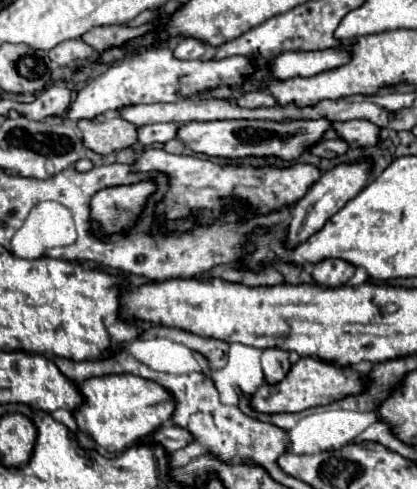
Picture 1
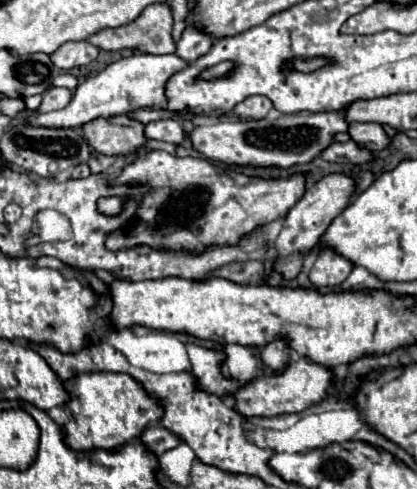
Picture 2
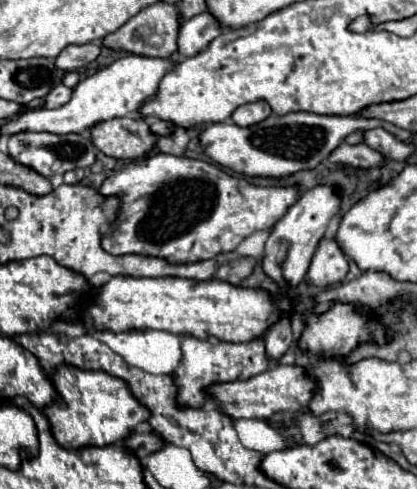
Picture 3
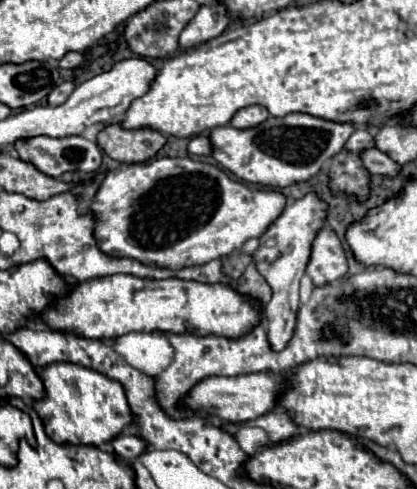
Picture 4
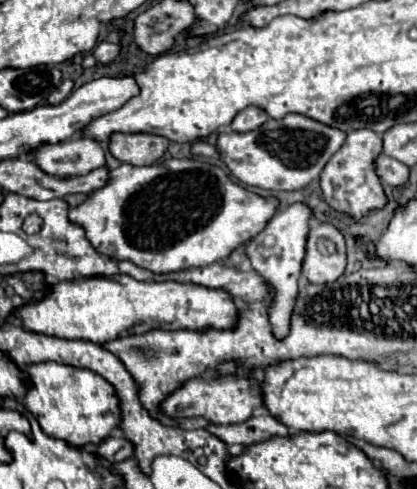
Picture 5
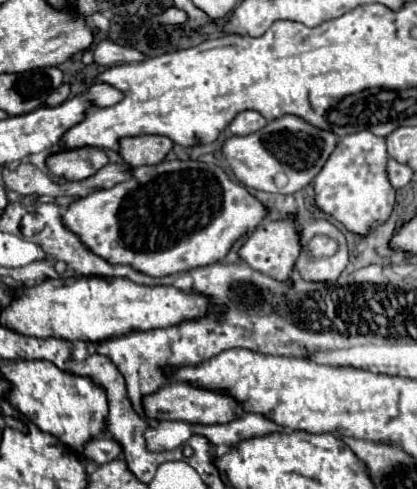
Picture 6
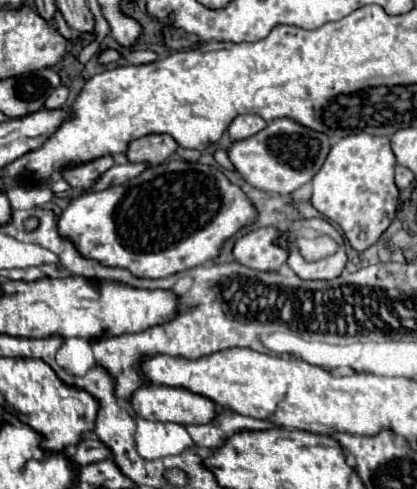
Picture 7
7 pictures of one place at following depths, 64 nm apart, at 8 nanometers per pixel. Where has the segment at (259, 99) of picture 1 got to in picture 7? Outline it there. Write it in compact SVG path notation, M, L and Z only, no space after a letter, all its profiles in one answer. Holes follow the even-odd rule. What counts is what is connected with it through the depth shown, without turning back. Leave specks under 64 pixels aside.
M244 114L232 120L228 134L232 140L246 140L248 136L254 136L256 132L260 132L260 128L266 128L266 120L262 120L256 114Z

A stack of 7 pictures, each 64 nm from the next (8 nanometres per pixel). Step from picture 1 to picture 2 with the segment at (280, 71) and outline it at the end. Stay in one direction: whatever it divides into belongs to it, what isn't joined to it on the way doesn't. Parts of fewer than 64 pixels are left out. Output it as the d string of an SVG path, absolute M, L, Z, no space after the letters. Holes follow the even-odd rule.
M314 58L314 60L294 60L288 68L300 70L300 72L310 72L310 70L320 68L320 66L324 66L324 64L326 64L326 62L324 62L324 60L318 60L318 58Z

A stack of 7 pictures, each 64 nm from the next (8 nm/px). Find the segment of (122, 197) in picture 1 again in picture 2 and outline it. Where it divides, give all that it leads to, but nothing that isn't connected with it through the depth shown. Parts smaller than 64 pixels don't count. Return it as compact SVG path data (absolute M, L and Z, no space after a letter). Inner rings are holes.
M102 198L102 200L98 200L98 210L104 212L104 214L118 214L120 206L122 206L120 198Z

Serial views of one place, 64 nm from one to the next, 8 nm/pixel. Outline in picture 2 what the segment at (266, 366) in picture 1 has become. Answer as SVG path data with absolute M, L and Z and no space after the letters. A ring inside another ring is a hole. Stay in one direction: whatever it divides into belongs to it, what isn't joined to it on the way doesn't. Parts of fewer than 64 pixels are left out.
M278 338L272 344L266 344L262 348L264 366L272 368L274 372L280 372L286 366L286 362L288 362L288 348L290 348L290 344L284 338Z

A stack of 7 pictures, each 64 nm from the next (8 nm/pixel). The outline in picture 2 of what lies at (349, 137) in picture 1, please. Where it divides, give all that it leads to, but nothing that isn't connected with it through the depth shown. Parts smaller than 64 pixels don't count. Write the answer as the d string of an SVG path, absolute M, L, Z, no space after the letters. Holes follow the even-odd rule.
M352 122L348 128L348 134L352 136L352 140L372 152L380 152L390 148L392 140L390 136L384 132L384 128L380 124L360 124L360 122Z

